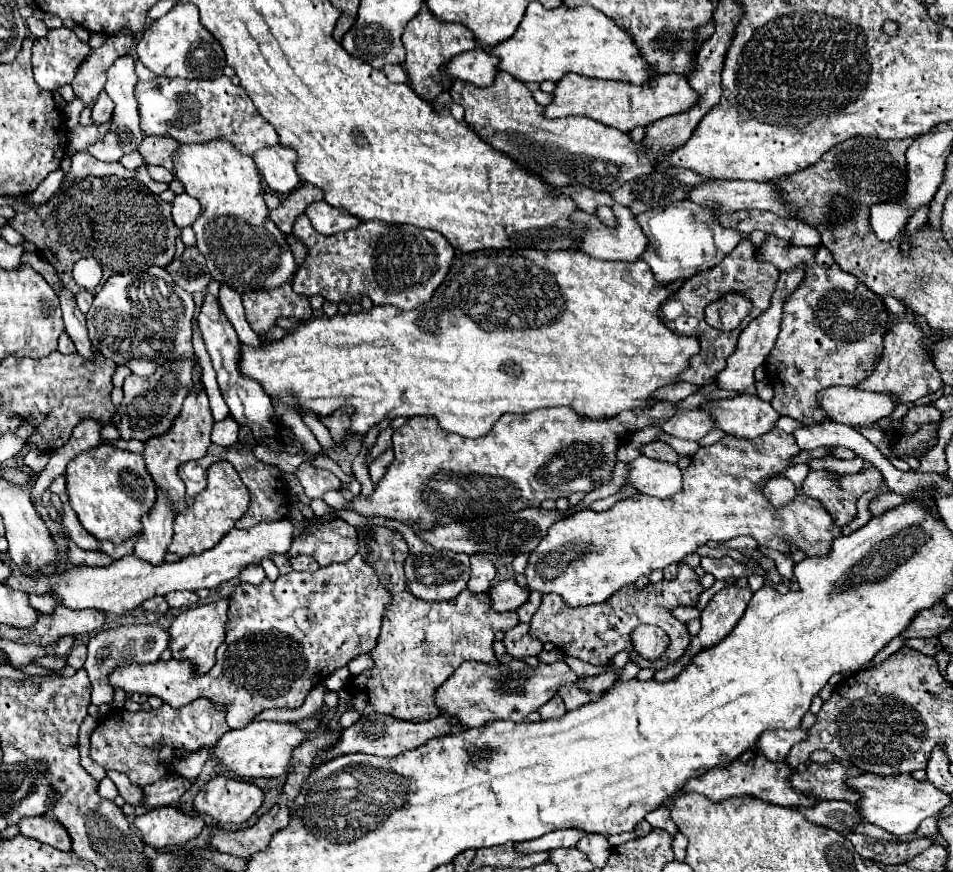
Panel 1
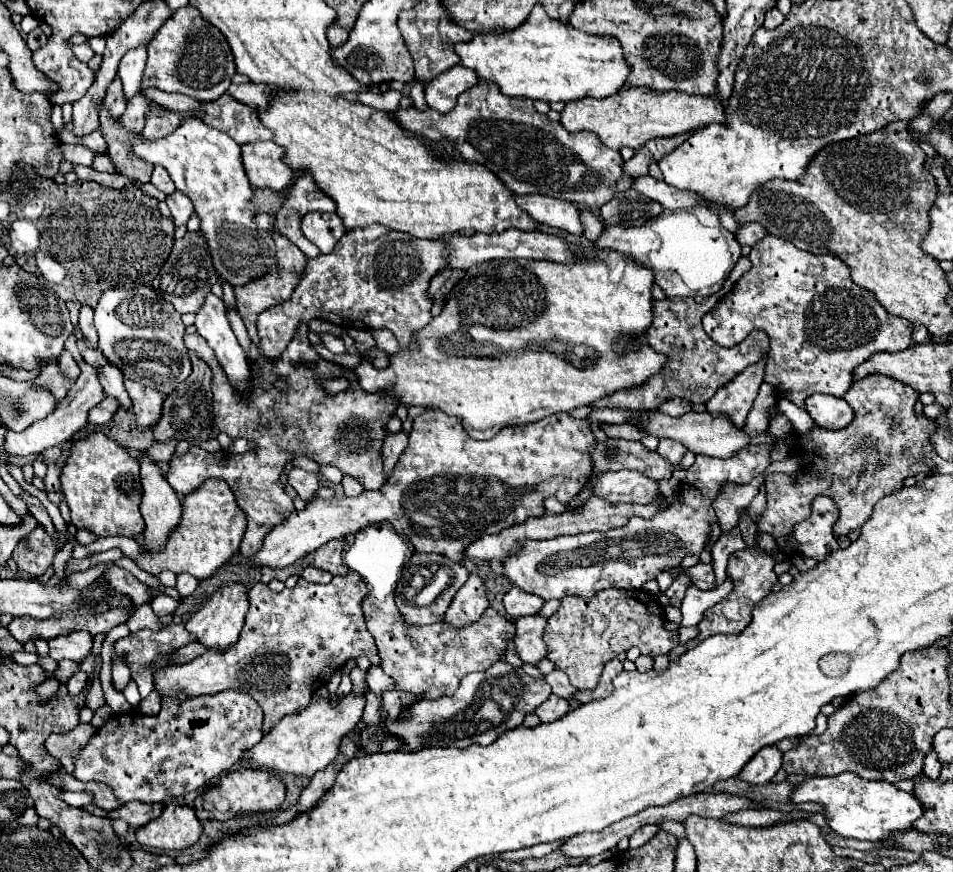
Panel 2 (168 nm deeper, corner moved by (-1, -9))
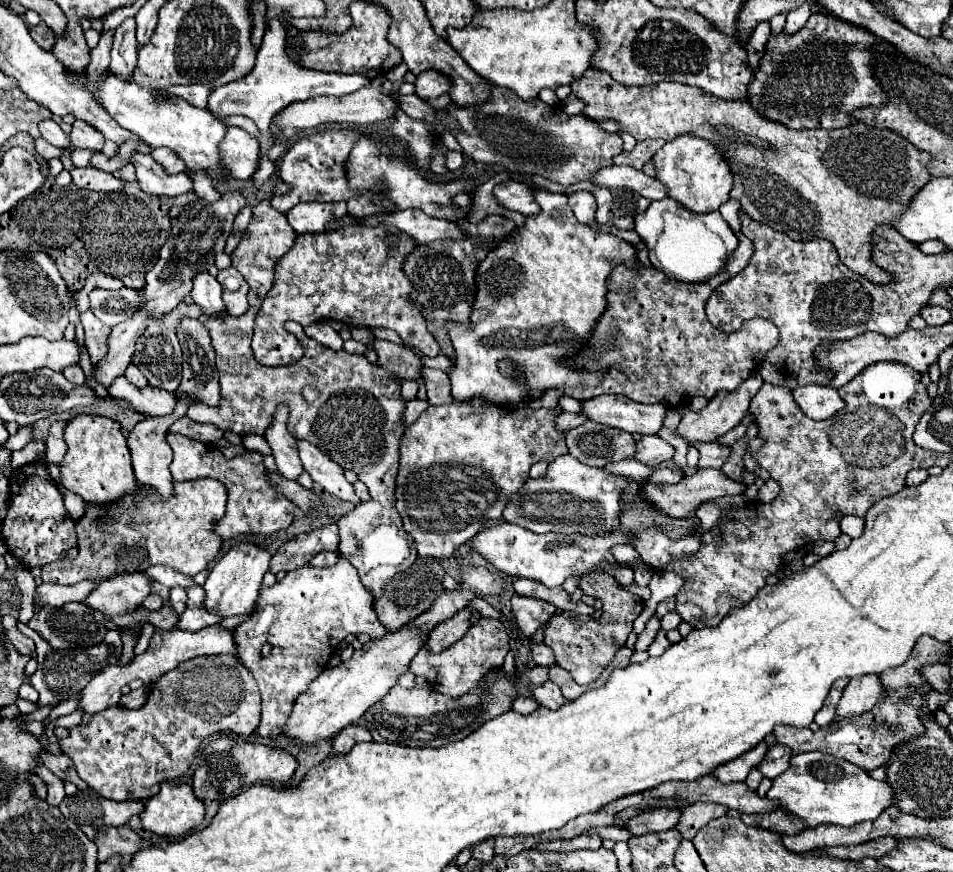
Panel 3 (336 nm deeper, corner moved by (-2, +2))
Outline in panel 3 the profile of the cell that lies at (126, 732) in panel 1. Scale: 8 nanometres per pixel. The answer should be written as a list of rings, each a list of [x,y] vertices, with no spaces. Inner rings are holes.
[[[200,656],[182,662],[176,670],[166,672],[156,684],[154,694],[138,710],[112,706],[98,712],[90,724],[68,728],[68,736],[58,740],[62,752],[72,758],[78,776],[88,782],[100,796],[122,800],[148,800],[158,794],[160,784],[184,776],[194,768],[194,758],[200,746],[218,732],[236,732],[238,738],[248,738],[260,724],[260,692],[252,674],[234,656]]]

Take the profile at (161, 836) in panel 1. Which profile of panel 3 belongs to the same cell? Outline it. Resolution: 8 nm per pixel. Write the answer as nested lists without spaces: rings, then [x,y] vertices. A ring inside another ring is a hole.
[[[164,782],[160,792],[146,802],[146,810],[140,814],[142,828],[160,836],[186,836],[194,826],[204,820],[204,804],[194,796],[192,786],[188,784],[170,784]]]

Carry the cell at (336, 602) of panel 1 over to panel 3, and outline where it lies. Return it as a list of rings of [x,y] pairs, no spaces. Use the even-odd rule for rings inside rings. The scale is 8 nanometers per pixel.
[[[340,558],[338,564],[330,568],[314,568],[306,564],[288,572],[286,578],[276,582],[274,586],[262,586],[256,600],[256,612],[234,628],[236,658],[254,674],[254,680],[258,682],[262,694],[262,722],[256,730],[262,738],[272,736],[284,726],[292,712],[296,696],[304,692],[308,684],[316,680],[316,676],[320,676],[320,672],[328,666],[328,660],[336,654],[340,642],[348,634],[368,634],[372,640],[378,640],[380,636],[386,636],[388,630],[380,626],[380,620],[376,620],[372,596],[362,586],[356,568],[346,558]]]

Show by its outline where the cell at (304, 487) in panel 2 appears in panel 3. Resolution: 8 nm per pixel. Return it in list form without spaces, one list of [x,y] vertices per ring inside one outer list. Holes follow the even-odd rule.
[[[278,408],[276,418],[272,422],[272,428],[266,430],[264,438],[272,448],[272,454],[274,454],[278,470],[288,480],[296,480],[304,472],[304,466],[302,466],[302,462],[298,458],[298,452],[296,452],[296,440],[286,430],[286,420],[288,420],[288,410],[286,408]]]

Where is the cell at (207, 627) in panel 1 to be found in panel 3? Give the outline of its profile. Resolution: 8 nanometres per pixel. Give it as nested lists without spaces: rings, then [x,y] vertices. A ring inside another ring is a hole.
[[[236,544],[226,556],[222,556],[212,572],[208,574],[208,580],[204,584],[206,598],[204,598],[204,608],[220,618],[228,616],[244,616],[252,612],[254,602],[258,598],[260,586],[262,586],[262,576],[268,572],[268,562],[270,554],[254,544]]]

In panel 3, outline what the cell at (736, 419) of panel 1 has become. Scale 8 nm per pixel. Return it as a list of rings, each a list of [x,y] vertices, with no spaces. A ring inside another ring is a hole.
[[[602,394],[586,400],[582,412],[594,422],[632,434],[658,434],[666,418],[664,404],[640,404],[616,394]]]

